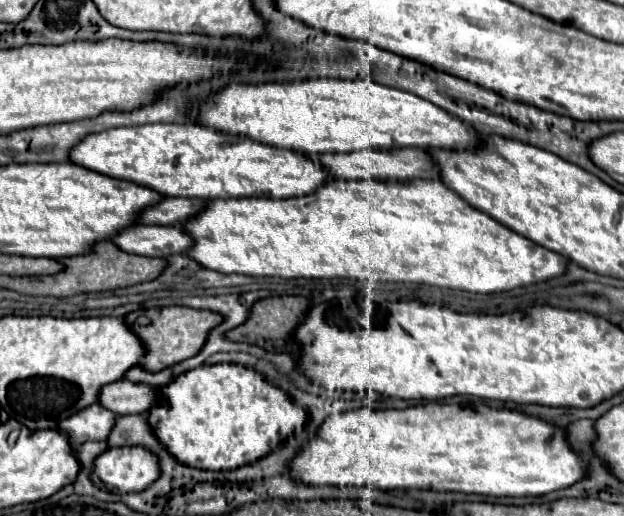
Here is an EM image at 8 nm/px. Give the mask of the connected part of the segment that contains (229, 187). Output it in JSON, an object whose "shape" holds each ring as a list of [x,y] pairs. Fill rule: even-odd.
{"shape":[[[152,123],[152,125],[136,125],[136,127],[116,127],[116,129],[92,133],[72,147],[70,161],[90,171],[108,175],[112,179],[122,179],[148,187],[160,193],[162,197],[190,197],[190,199],[298,197],[316,191],[318,185],[332,179],[328,175],[320,175],[320,171],[316,171],[316,167],[312,167],[312,163],[304,159],[304,153],[268,147],[248,137],[228,137],[208,127],[200,127],[196,123]]]}

